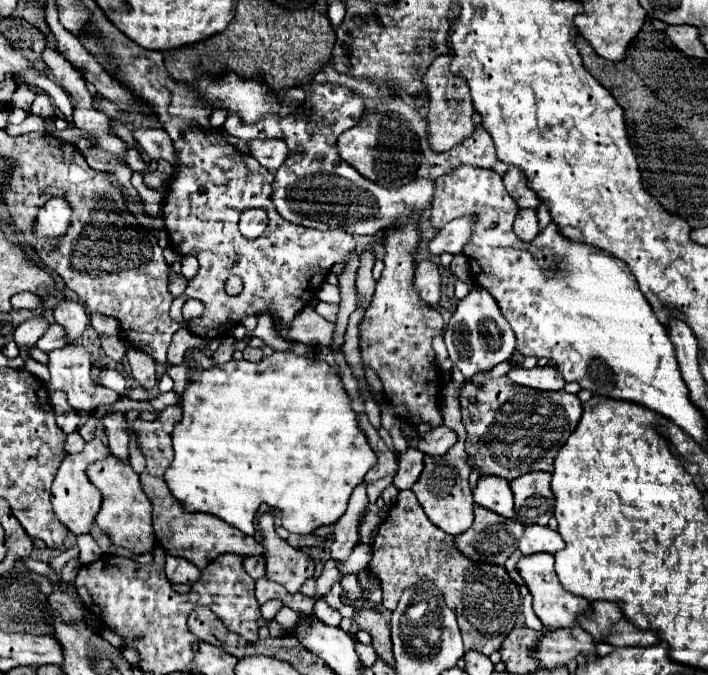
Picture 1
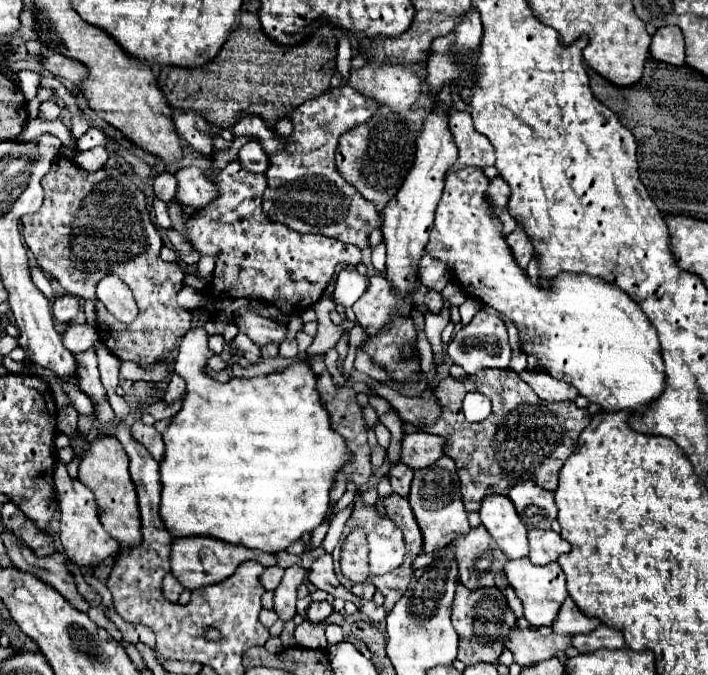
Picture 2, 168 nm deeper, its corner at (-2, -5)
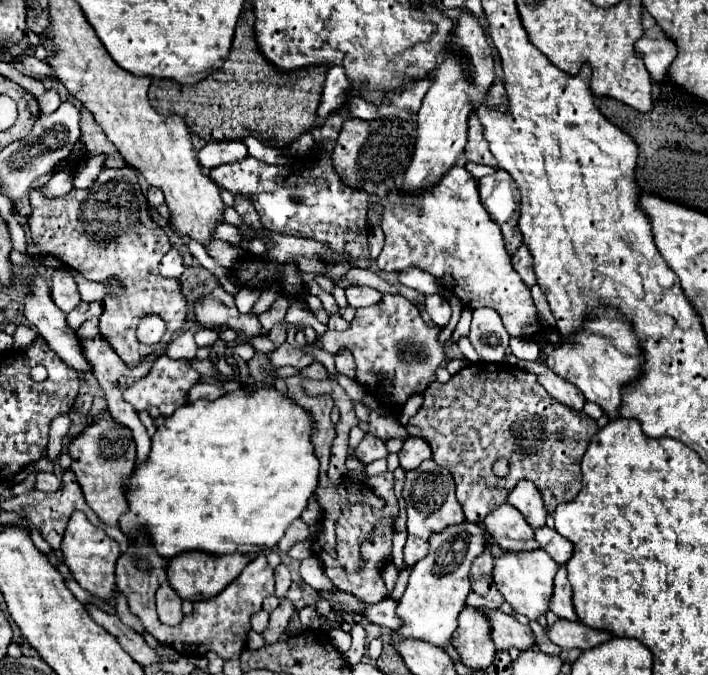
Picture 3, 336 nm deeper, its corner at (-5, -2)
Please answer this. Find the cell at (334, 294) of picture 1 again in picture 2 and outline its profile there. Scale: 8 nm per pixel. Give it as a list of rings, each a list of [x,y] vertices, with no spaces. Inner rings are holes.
[[[340,271],[336,277],[334,297],[340,305],[352,307],[362,297],[366,287],[368,287],[368,277],[360,275],[356,271]]]

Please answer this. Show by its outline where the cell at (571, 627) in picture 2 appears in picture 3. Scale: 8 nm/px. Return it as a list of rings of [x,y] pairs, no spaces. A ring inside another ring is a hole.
[[[561,566],[561,570],[555,576],[555,592],[551,598],[551,612],[555,612],[561,620],[569,620],[569,622],[577,622],[577,614],[571,602],[571,586],[567,584],[567,572],[565,566]]]

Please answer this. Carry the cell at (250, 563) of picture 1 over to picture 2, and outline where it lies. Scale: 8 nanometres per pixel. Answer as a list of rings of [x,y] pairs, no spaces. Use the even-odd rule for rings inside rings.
[[[278,565],[268,567],[268,569],[264,571],[264,575],[262,575],[262,585],[264,585],[264,589],[266,589],[266,591],[274,591],[274,589],[280,585],[282,575],[284,575],[284,569],[282,569],[282,567],[278,567]]]

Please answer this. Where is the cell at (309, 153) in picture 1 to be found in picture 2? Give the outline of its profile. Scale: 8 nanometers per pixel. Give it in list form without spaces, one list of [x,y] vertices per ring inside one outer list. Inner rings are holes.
[[[342,85],[306,101],[292,113],[292,137],[280,137],[256,115],[244,115],[242,121],[234,125],[234,137],[258,137],[268,155],[270,165],[264,173],[268,187],[262,195],[262,209],[270,221],[278,221],[298,233],[316,233],[342,243],[352,243],[358,249],[368,247],[368,235],[380,225],[380,215],[374,211],[374,207],[370,207],[370,203],[366,203],[366,199],[362,199],[362,195],[358,195],[354,187],[350,187],[350,183],[342,179],[334,163],[334,153],[338,147],[338,137],[358,123],[370,119],[378,107],[380,103],[376,99],[368,99],[356,89]]]

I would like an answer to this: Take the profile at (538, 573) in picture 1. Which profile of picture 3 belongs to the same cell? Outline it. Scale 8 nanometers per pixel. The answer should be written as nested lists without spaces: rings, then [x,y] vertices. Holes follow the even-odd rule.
[[[541,550],[521,552],[521,554],[503,554],[495,560],[493,580],[503,594],[503,598],[513,606],[515,614],[527,616],[529,620],[537,620],[539,616],[549,612],[549,600],[553,596],[553,578],[559,570],[559,564]]]

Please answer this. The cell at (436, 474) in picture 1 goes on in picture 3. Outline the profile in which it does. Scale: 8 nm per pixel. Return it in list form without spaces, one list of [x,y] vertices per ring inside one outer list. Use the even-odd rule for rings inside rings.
[[[425,460],[419,468],[409,470],[405,478],[403,496],[407,502],[407,544],[403,548],[405,552],[405,566],[417,564],[429,552],[429,536],[445,530],[453,524],[463,524],[465,514],[461,510],[461,504],[455,498],[455,480],[449,474],[447,468],[441,468],[435,460]]]

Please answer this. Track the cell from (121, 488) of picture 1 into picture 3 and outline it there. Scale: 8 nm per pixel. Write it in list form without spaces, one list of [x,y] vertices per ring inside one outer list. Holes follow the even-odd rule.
[[[99,420],[71,440],[69,454],[73,458],[71,470],[91,510],[105,526],[119,526],[119,518],[129,510],[125,480],[135,470],[135,442],[131,432],[115,420]]]

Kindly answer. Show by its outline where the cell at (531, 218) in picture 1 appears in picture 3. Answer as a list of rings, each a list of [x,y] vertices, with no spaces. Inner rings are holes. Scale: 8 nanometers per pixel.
[[[521,244],[521,246],[517,248],[517,252],[511,256],[511,260],[513,260],[513,268],[515,268],[517,274],[521,276],[521,280],[523,280],[527,286],[533,286],[533,284],[535,284],[535,274],[533,274],[529,250]]]

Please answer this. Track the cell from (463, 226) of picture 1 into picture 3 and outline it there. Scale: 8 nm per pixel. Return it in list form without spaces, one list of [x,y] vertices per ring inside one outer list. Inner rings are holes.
[[[407,268],[399,274],[401,284],[415,288],[421,294],[437,294],[441,292],[441,284],[435,276],[429,276],[429,272],[421,272],[421,268]]]

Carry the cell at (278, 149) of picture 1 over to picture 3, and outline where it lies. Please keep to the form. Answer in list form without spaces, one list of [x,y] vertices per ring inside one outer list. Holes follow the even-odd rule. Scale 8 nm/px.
[[[241,140],[233,142],[209,142],[201,152],[199,152],[199,164],[205,168],[215,168],[221,164],[231,164],[237,160],[247,158],[247,146]]]

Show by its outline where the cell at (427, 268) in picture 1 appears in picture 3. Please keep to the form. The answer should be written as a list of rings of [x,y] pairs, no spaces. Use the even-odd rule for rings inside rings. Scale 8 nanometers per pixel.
[[[431,294],[425,298],[425,310],[437,326],[445,326],[451,318],[451,306],[441,294]]]

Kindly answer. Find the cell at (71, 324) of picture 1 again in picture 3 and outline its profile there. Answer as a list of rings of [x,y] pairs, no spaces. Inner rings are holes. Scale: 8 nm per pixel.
[[[59,270],[53,274],[51,298],[53,298],[53,302],[55,302],[65,314],[71,312],[73,308],[77,308],[77,304],[81,302],[79,292],[77,292],[77,286],[75,286],[75,280],[73,280],[69,274],[59,272]]]

